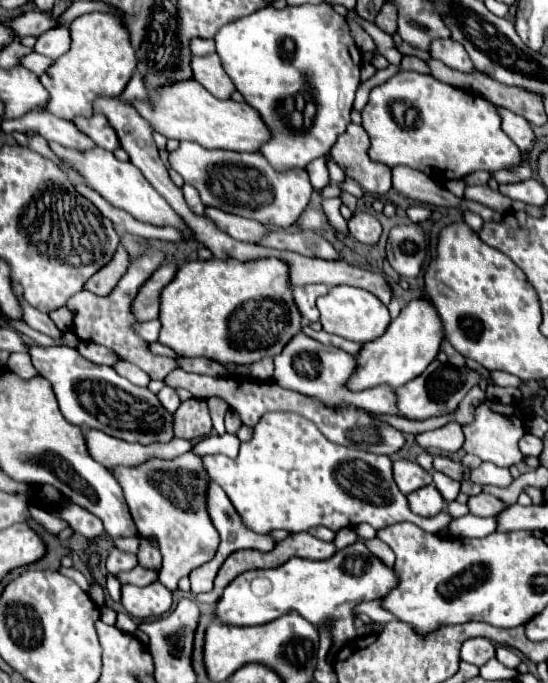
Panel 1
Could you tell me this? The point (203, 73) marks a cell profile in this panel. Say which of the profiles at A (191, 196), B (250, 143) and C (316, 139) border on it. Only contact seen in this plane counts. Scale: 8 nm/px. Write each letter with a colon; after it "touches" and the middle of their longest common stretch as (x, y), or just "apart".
A: apart
B: touches (209, 90)
C: touches (226, 71)

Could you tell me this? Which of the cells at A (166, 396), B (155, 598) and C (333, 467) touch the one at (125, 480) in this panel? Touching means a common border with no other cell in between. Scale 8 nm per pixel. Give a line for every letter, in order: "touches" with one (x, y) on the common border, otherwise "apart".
A: apart
B: touches (166, 587)
C: touches (204, 469)

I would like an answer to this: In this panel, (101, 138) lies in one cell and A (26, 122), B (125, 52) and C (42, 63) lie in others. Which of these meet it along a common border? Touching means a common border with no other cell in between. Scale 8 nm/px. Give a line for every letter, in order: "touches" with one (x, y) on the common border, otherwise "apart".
A: touches (84, 134)
B: touches (82, 115)
C: apart

